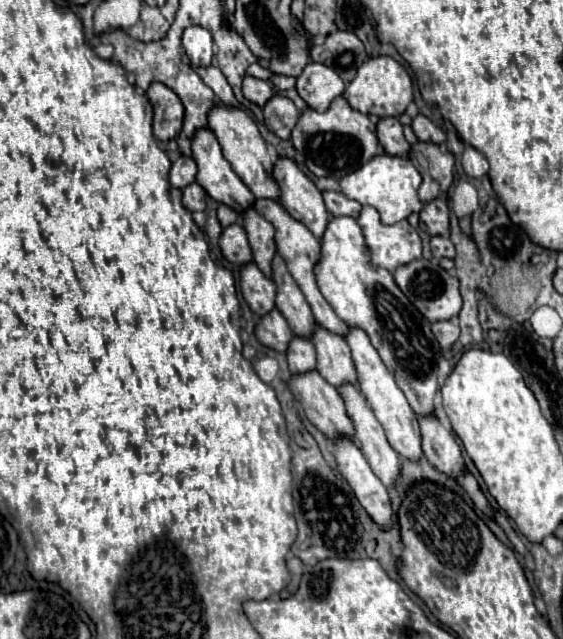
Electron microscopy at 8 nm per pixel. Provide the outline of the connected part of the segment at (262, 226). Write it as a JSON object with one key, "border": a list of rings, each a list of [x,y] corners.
{"border":[[[249,209],[247,213],[243,213],[243,221],[253,249],[253,261],[263,271],[263,275],[271,279],[273,277],[271,263],[273,263],[273,257],[277,255],[275,227],[271,227],[271,223],[263,219],[255,209]]]}

